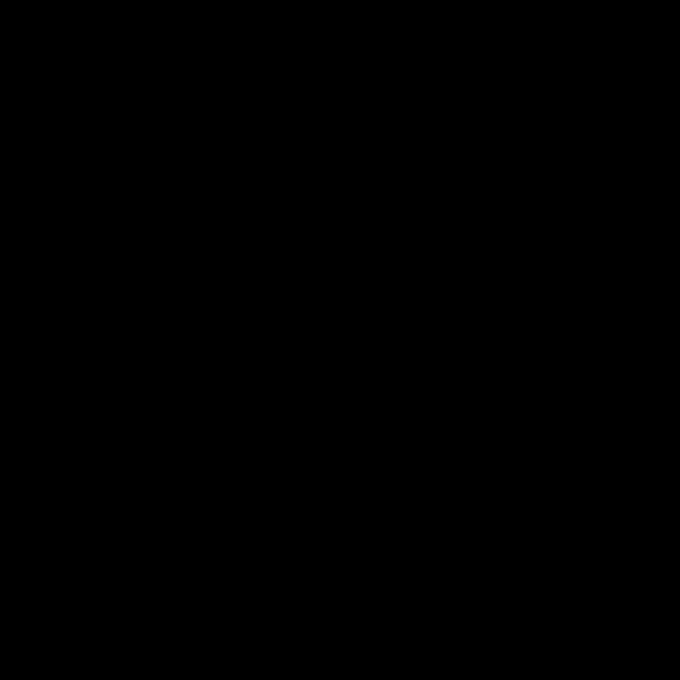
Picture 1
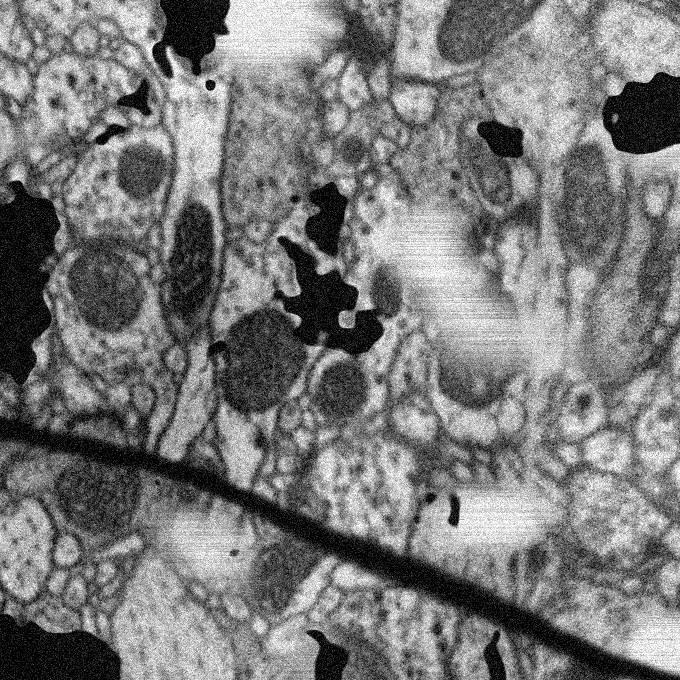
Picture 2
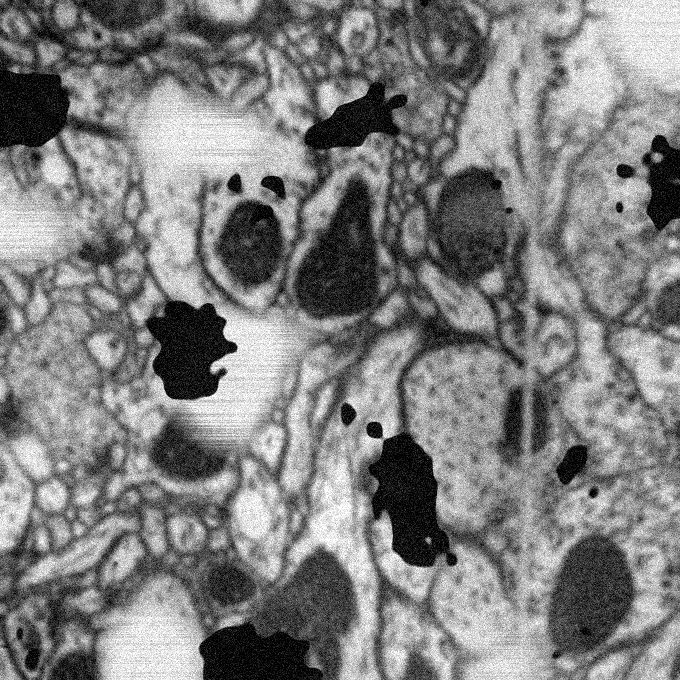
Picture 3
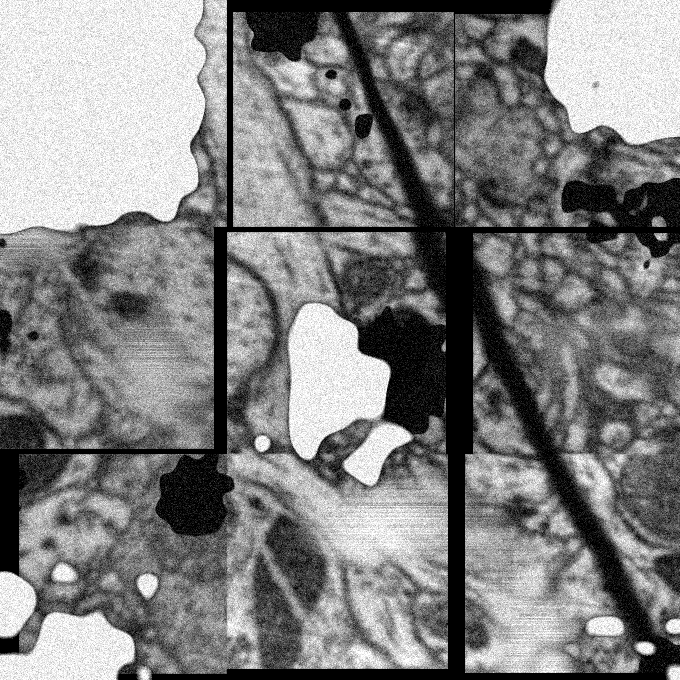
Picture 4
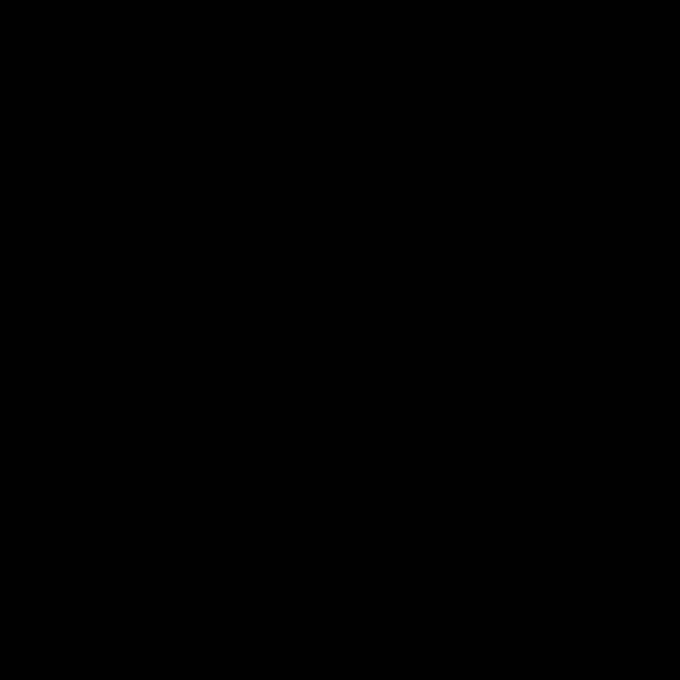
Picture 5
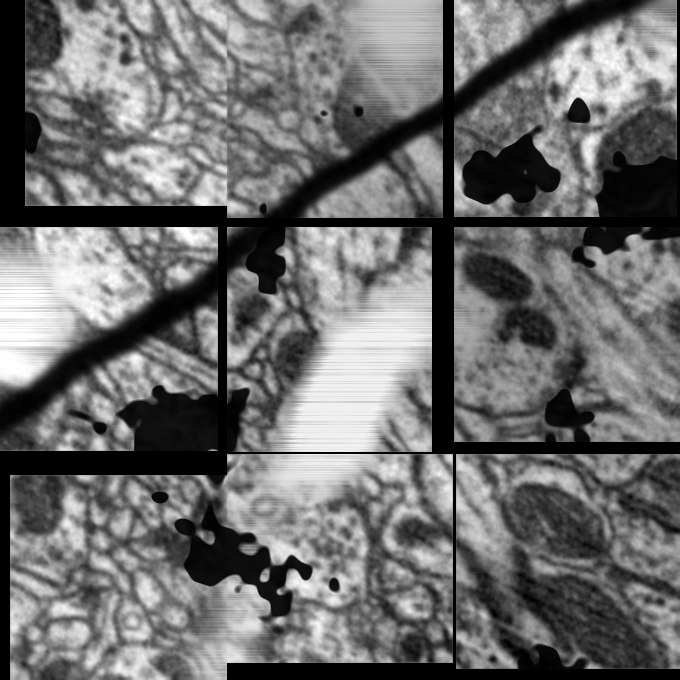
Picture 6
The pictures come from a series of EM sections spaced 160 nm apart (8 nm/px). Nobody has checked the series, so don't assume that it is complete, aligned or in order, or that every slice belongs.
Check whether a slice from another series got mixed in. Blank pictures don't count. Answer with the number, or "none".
none

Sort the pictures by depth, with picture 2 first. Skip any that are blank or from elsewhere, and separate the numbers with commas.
2, 3, 4, 6

